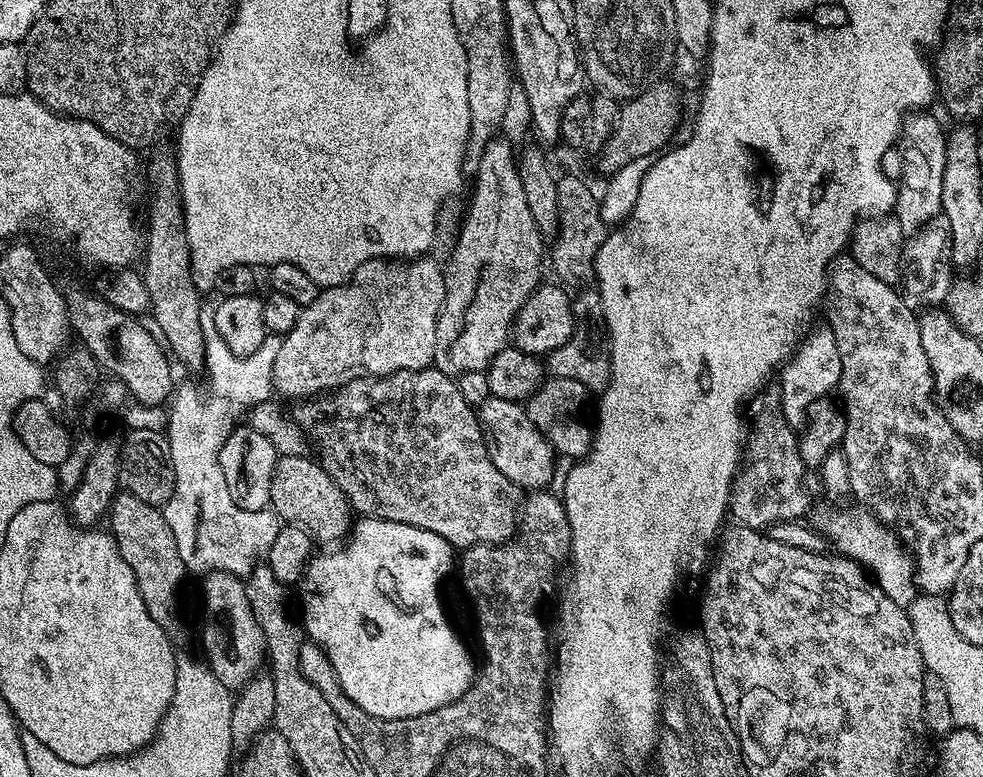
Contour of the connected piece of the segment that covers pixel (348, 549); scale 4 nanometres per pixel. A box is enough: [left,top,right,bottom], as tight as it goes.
[298,518,478,722]

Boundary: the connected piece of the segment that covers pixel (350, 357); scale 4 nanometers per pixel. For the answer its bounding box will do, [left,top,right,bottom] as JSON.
[273,254,444,398]

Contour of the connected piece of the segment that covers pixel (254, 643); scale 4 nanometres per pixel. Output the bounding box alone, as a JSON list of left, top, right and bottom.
[200,572,266,694]

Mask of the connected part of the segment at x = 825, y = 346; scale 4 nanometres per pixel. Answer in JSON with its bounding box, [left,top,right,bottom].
[778,327,842,430]

